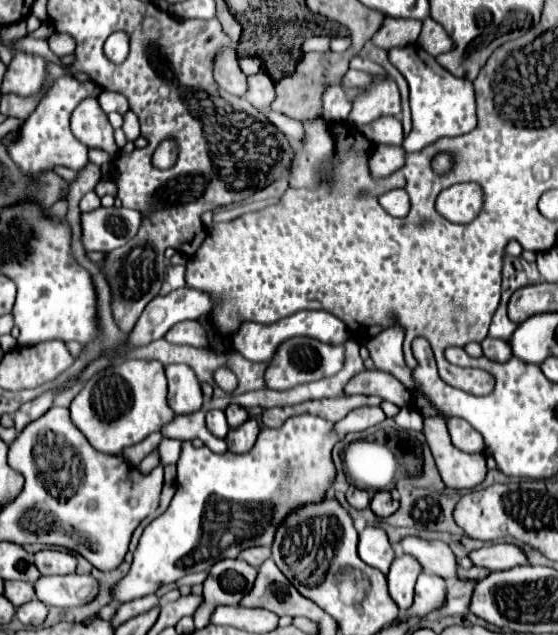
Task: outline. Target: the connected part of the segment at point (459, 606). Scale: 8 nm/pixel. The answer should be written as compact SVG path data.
M454 580L448 586L448 594L446 594L446 606L442 606L440 610L436 610L434 614L430 614L430 618L440 618L440 616L452 616L452 614L464 614L470 606L472 600L472 592L474 592L476 582L474 580Z

